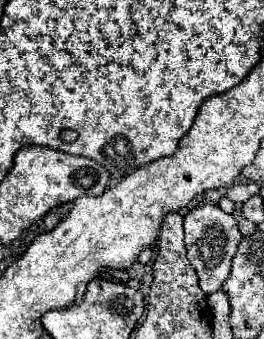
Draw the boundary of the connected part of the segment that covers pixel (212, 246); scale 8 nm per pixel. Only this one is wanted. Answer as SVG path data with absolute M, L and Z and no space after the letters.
M202 204L202 206L196 206L194 210L190 210L184 218L184 232L186 232L188 260L198 274L198 280L200 280L198 284L200 284L202 292L208 296L208 294L220 290L220 286L228 278L230 266L232 266L230 262L238 248L238 242L242 240L242 234L234 216L222 212L220 206L216 206L216 204Z

